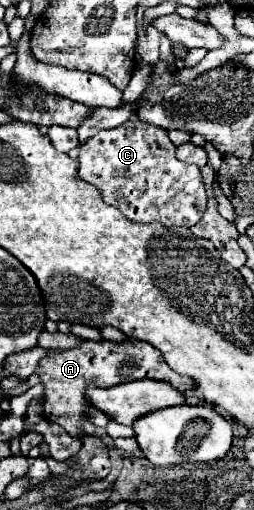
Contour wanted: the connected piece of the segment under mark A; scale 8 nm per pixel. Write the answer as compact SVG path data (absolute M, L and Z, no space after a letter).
M102 339L102 341L82 341L80 347L72 347L72 349L50 349L50 353L44 359L40 359L36 373L46 393L44 417L64 427L66 433L72 437L78 437L82 423L86 423L84 409L88 409L90 403L86 401L84 393L88 385L114 387L118 383L146 379L146 375L160 375L160 381L168 381L176 389L190 387L196 383L192 377L178 375L176 371L172 371L164 363L160 351L144 341L118 345L118 343Z

